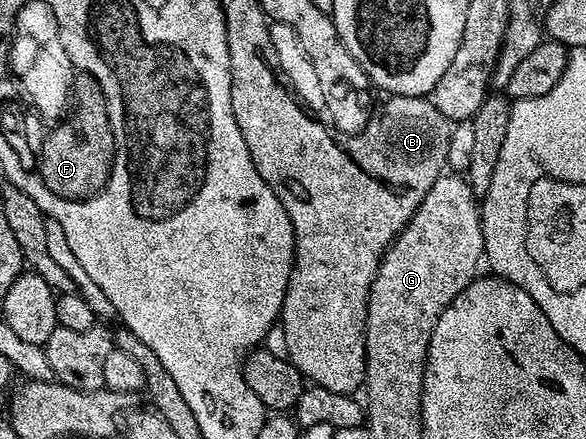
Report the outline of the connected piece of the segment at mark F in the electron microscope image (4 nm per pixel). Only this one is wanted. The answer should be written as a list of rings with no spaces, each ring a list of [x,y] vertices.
[[[78,72],[72,81],[71,96],[68,115],[41,140],[36,172],[51,194],[66,201],[84,201],[106,185],[109,174],[105,169],[111,169],[116,148],[100,84],[87,73]]]

